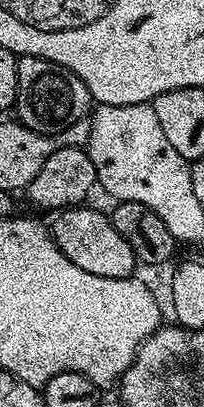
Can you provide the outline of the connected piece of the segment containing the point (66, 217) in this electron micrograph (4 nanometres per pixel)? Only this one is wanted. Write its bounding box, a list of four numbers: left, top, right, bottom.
[52,207,136,279]

